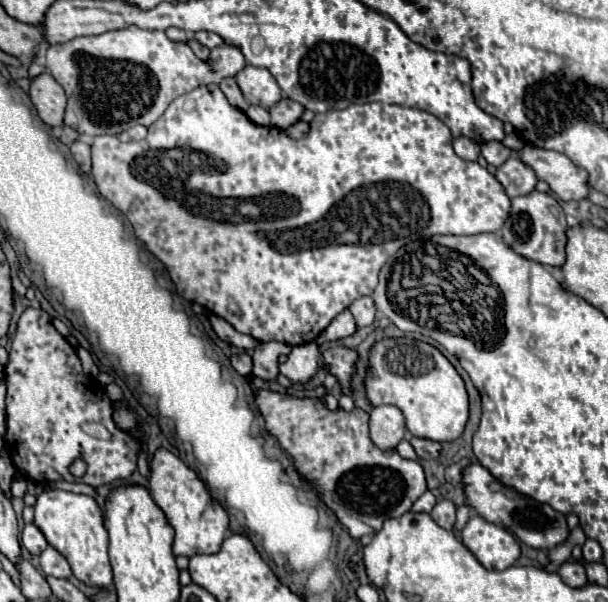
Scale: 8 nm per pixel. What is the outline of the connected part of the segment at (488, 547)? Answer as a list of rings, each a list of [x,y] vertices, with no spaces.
[[[479,515],[471,517],[461,531],[465,547],[487,569],[507,569],[521,557],[519,541],[501,525],[489,523]]]

